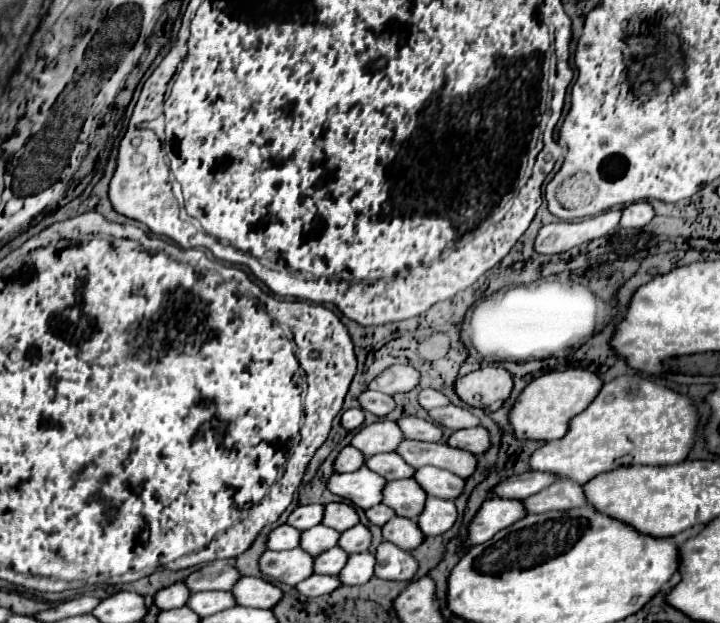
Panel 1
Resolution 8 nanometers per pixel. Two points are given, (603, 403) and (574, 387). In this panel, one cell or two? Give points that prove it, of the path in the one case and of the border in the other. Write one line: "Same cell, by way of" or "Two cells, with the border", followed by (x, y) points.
Two cells, with the border (574, 419), (574, 416), (579, 415), (579, 413), (582, 413), (589, 407), (592, 400), (597, 397), (598, 392), (604, 387), (604, 384)

